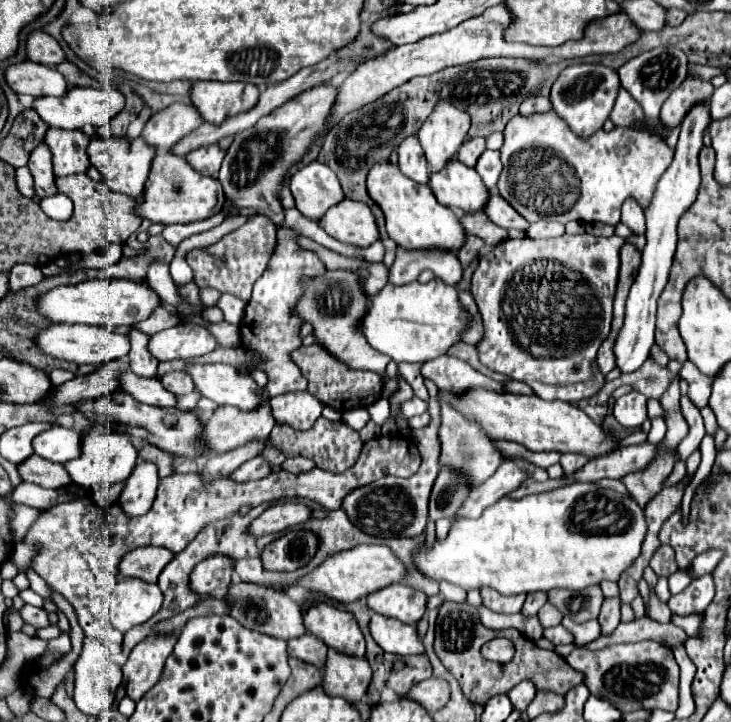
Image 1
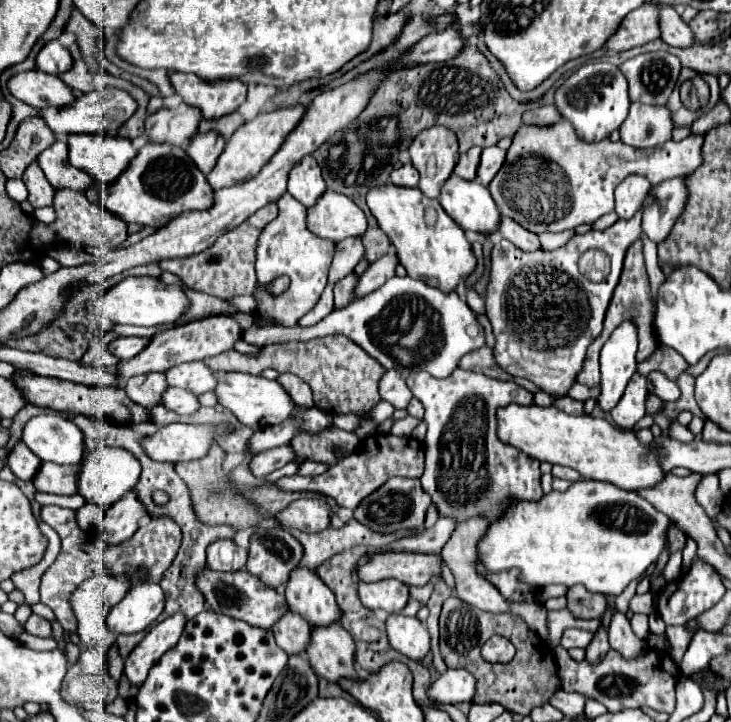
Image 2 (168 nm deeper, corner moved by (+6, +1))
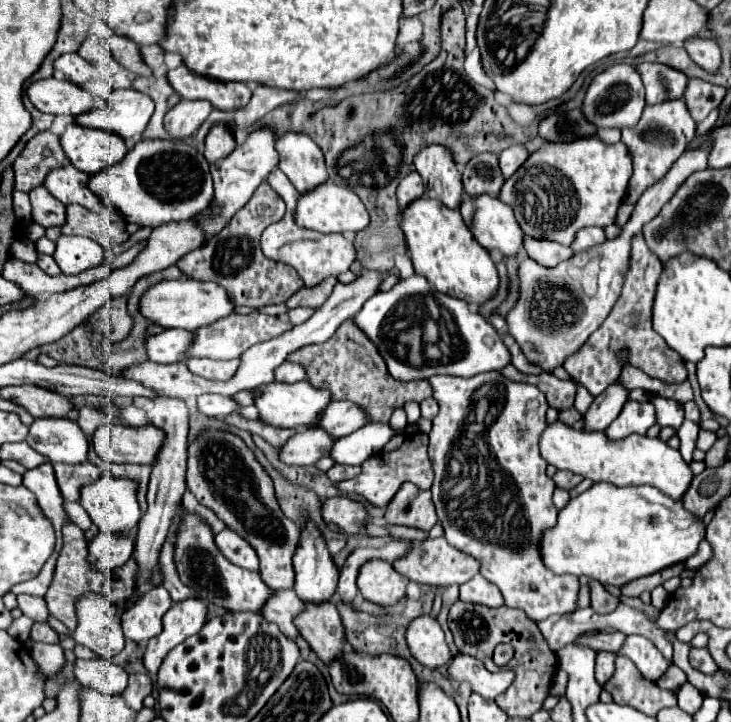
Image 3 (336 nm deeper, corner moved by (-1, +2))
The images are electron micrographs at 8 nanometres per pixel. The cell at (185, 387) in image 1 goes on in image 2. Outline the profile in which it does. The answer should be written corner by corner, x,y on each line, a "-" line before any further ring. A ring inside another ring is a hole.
186,362
166,370
166,382
168,386
176,386
176,388
190,388
190,392
194,394
210,392
216,386
216,378
212,376
212,370
202,362

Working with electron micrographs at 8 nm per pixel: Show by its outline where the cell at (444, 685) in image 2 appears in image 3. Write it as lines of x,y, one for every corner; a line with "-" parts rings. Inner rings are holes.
459,653
451,661
449,679
457,681
457,683
469,681
475,693
483,695
485,699
495,699
497,695
505,693
505,689
509,689
509,685
515,679
515,673
511,669
501,669
497,673
489,673
479,659

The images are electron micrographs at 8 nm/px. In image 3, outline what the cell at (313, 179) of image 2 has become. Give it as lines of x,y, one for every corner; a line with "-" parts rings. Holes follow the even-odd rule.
283,133
275,149
279,153
279,169
289,177
297,191
309,191
327,181
323,153
305,133

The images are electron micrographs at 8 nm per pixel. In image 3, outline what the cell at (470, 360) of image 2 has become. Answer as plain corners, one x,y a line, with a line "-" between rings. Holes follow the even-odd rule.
513,365
505,367
501,373
503,373
509,381
531,383
531,385
539,387
539,389
545,393
549,407
553,407
553,409
557,409
557,411
563,411
563,409
573,407
575,393
577,393
577,383
575,383
573,379
561,381
561,379
557,379
557,377
551,375
551,373
543,373
543,375
523,375
523,373
519,373

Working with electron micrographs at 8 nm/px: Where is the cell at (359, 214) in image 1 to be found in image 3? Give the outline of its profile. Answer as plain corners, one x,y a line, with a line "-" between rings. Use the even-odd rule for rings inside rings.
327,181
321,187
315,187
313,191
299,195
297,207
295,207
295,223
319,233
343,233
343,231
357,233
367,227
369,213
361,203
361,199
351,189
335,185
333,181

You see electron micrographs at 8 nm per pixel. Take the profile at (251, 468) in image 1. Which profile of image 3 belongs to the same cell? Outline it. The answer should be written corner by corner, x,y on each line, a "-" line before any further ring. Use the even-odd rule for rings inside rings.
321,427
301,429
281,447
281,461
287,465
315,465
331,453
333,443
335,439

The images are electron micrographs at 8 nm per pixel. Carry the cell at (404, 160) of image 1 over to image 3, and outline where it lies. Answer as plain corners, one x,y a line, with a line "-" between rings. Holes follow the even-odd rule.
417,171
409,173
407,177
403,177
403,181
397,187
399,211
403,211
409,203
413,203
415,199
421,199
423,195
425,195
425,185
421,181
421,175
417,175

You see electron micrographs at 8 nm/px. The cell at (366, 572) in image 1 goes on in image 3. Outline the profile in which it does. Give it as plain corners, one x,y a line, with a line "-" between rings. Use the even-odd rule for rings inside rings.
439,537
439,539
425,539
421,543
415,543
411,547
411,551
403,559
397,559
393,563
393,567
397,569
397,573
405,575
411,581
427,583
427,585
435,585
435,587
439,587
439,585
447,587
447,585
455,585
455,583
461,585
461,583
469,581
471,577
475,577
479,573
477,559
473,559
467,553
451,547
443,537

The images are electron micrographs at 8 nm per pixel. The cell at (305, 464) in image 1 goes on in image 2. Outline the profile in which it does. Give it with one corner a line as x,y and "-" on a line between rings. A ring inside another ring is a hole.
304,460
300,462
300,468
298,468
298,476
318,476
322,472
326,472
330,466
322,464
322,462
314,462
314,460

